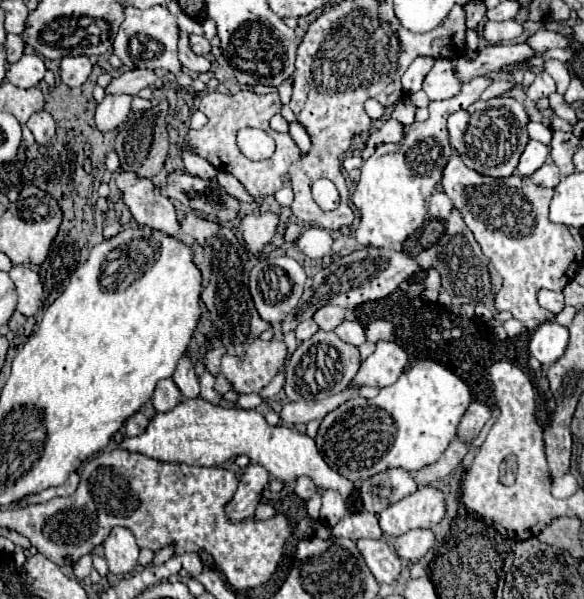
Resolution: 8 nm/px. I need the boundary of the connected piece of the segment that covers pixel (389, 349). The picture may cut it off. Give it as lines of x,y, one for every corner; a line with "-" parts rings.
379,341
375,351
367,359
361,361
359,373
349,383
349,389
353,385
357,385
357,387
371,385
377,389
389,387
401,377
407,361
409,361
409,357
403,347
399,347
397,343
391,343
391,341

